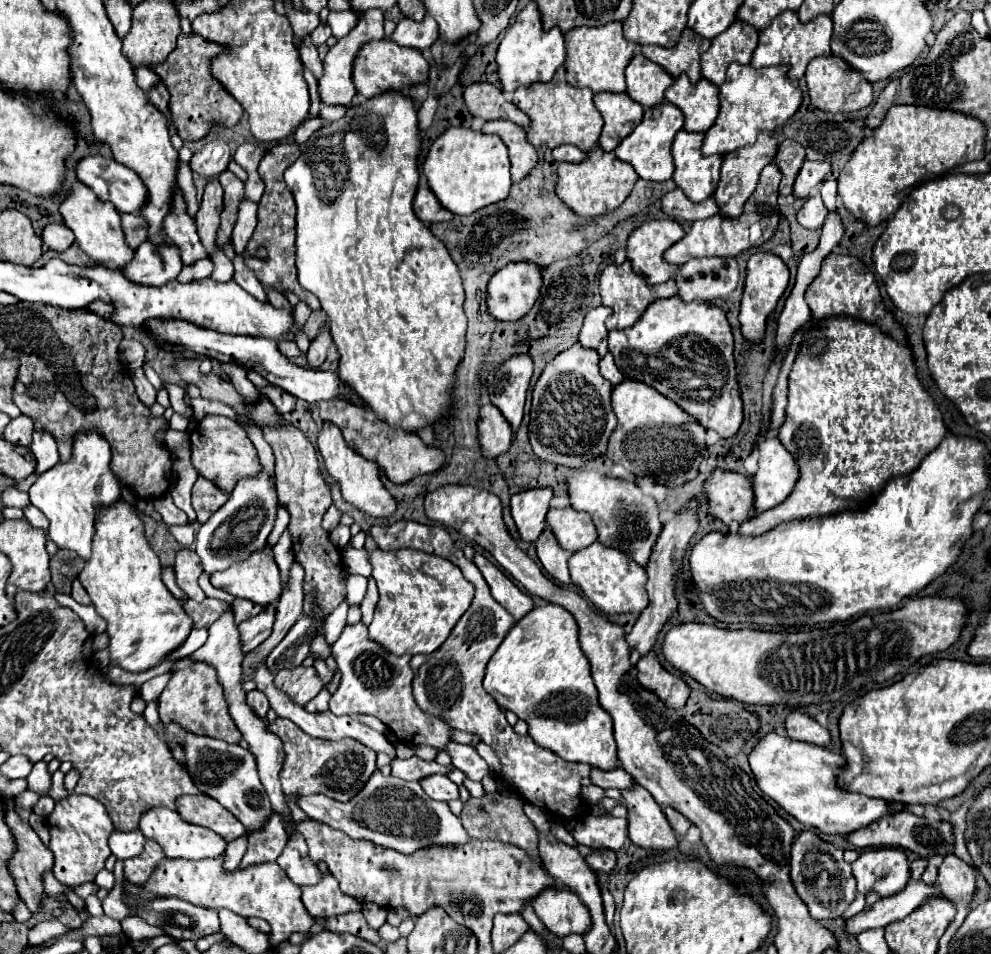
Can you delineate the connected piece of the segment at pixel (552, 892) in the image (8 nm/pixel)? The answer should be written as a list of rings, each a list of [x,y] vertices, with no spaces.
[[[548,888],[548,892],[540,892],[540,896],[532,900],[532,908],[542,924],[558,938],[584,934],[590,926],[588,908],[568,888]]]

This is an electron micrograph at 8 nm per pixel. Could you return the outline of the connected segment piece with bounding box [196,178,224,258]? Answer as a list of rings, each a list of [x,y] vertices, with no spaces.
[[[212,178],[206,184],[200,208],[196,212],[196,222],[198,222],[198,236],[200,242],[204,242],[208,258],[216,248],[216,232],[220,226],[220,212],[222,212],[222,186],[216,178]]]

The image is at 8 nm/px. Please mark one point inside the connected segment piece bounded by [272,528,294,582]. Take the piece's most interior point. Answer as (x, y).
(283, 554)

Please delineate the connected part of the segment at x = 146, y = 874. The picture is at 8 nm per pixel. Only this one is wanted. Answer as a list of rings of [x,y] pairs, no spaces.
[[[146,840],[146,846],[144,846],[144,852],[136,858],[130,858],[124,862],[124,874],[126,874],[126,880],[132,882],[132,884],[142,884],[150,878],[154,866],[166,858],[162,848],[158,848],[158,844],[154,840]]]

